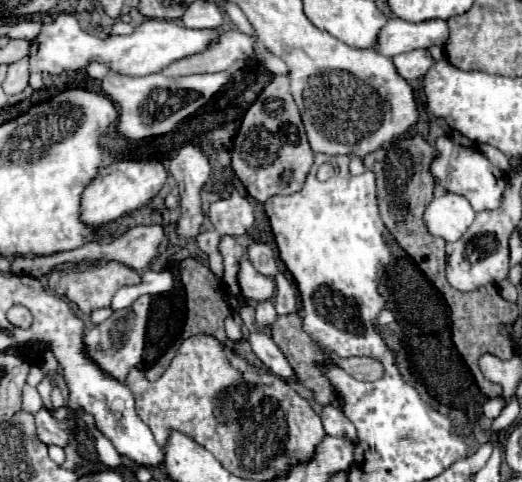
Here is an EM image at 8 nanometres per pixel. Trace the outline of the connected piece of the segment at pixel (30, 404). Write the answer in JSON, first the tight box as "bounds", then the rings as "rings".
{"bounds":[24,385,44,415],"rings":[[[26,385],[26,387],[24,387],[24,411],[36,415],[42,407],[44,407],[44,401],[42,401],[40,393],[36,391],[36,387]]]}

